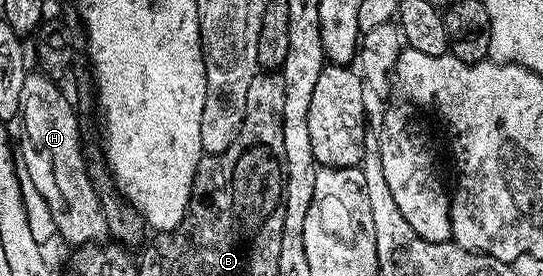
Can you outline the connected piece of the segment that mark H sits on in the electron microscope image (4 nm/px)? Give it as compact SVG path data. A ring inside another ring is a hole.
M29 72L25 76L25 84L21 84L18 121L23 122L23 135L17 138L17 154L25 174L49 206L56 235L60 239L63 237L71 248L102 243L108 237L105 217L87 171L87 159L84 158L85 142L79 139L81 118L72 99L70 97L67 99L59 91L59 86L53 79L46 78L43 74Z

